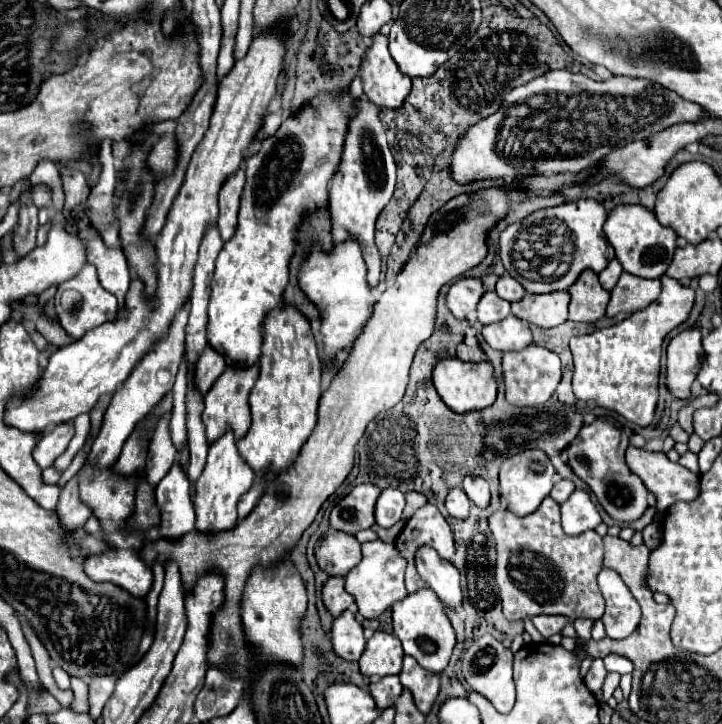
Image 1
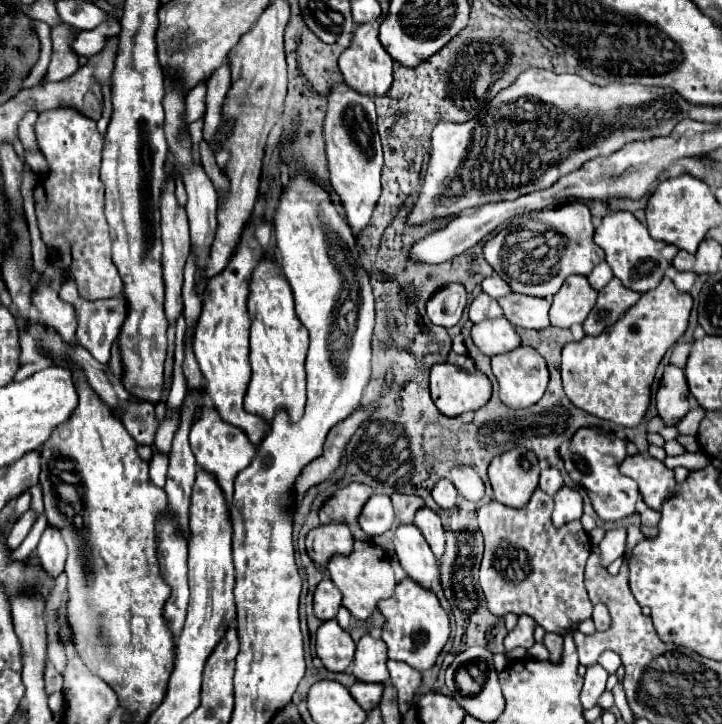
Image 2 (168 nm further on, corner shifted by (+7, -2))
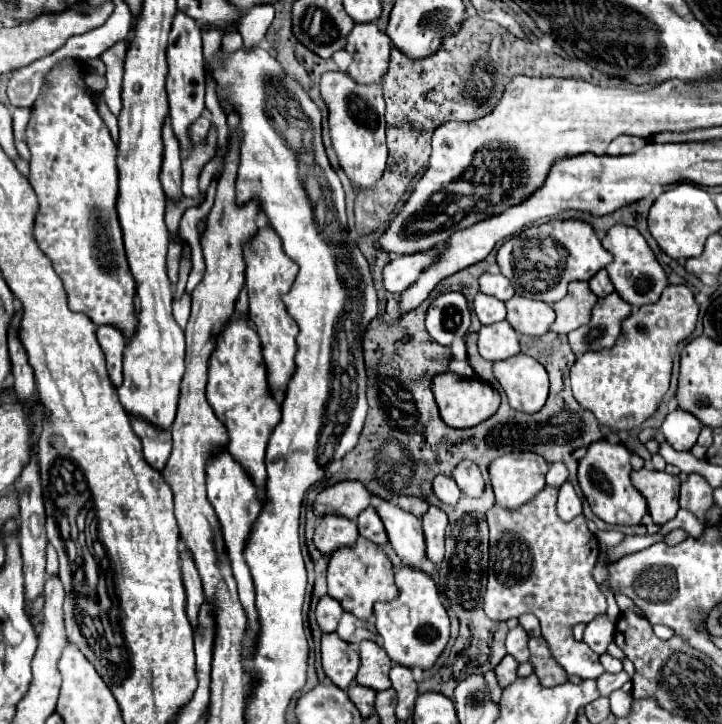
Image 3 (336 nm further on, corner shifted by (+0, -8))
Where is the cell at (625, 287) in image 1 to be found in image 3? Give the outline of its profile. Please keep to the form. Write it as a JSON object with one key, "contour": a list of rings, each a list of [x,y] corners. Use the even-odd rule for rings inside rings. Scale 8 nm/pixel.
{"contour":[[[617,292],[601,298],[593,308],[591,322],[569,332],[569,344],[573,352],[581,356],[587,350],[601,350],[607,346],[611,348],[621,334],[621,322],[629,314],[631,306]]]}

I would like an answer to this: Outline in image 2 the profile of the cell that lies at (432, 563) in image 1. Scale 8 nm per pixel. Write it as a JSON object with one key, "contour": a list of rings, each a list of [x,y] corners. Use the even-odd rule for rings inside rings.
{"contour":[[[396,522],[392,542],[400,566],[412,580],[416,580],[424,588],[430,588],[432,580],[440,578],[438,562],[430,552],[430,546],[426,544],[422,532],[414,524]]]}

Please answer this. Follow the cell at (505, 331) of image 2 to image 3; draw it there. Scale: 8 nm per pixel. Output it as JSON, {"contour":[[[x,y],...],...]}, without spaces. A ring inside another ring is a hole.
{"contour":[[[507,320],[497,322],[497,324],[489,324],[489,326],[481,326],[481,330],[479,330],[479,354],[485,360],[499,362],[499,360],[515,356],[519,352],[521,352],[519,336]]]}

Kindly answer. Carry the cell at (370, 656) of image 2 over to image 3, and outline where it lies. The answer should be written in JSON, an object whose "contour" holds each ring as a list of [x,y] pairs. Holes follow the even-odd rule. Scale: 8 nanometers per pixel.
{"contour":[[[363,640],[361,648],[359,648],[359,656],[361,656],[361,668],[359,668],[355,680],[361,686],[373,688],[377,692],[391,688],[391,682],[389,682],[391,660],[385,654],[385,650],[379,644],[375,644],[373,640]]]}

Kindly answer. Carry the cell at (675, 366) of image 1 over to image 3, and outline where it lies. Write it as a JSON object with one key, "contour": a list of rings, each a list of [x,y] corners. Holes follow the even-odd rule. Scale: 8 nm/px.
{"contour":[[[681,408],[669,412],[661,426],[661,432],[675,450],[691,450],[691,446],[697,442],[699,430],[701,422],[693,418],[693,414],[683,412]]]}

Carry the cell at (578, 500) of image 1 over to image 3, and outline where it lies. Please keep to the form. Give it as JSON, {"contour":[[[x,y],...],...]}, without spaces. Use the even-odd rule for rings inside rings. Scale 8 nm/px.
{"contour":[[[565,482],[561,488],[559,488],[559,500],[557,500],[557,514],[563,522],[569,522],[573,520],[575,516],[579,516],[583,512],[583,502],[581,498],[577,496],[577,492],[573,490],[573,486],[569,482]]]}

